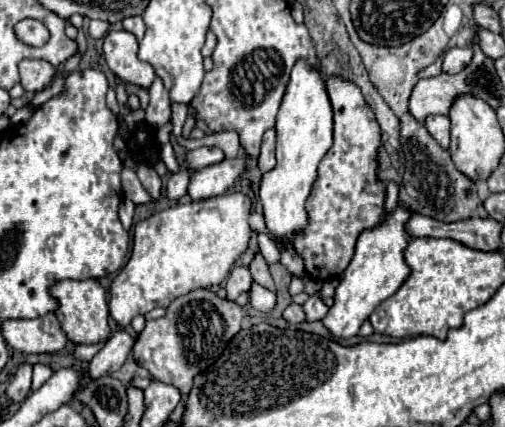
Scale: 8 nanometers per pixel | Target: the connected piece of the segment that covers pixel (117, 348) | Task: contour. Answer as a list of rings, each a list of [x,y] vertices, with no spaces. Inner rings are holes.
[[[124,329],[116,331],[106,345],[94,355],[94,359],[90,361],[90,377],[102,377],[102,375],[110,375],[112,371],[118,371],[122,367],[122,363],[126,361],[130,349],[134,345],[134,337],[128,335]]]

